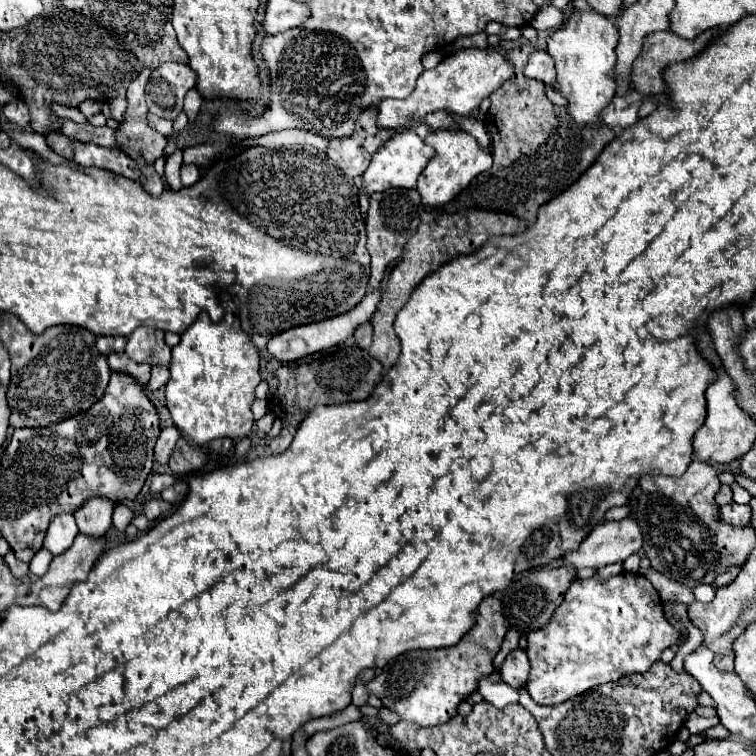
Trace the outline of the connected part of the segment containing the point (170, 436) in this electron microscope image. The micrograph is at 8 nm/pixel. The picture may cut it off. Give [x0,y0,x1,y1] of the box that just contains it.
[154,425,180,463]

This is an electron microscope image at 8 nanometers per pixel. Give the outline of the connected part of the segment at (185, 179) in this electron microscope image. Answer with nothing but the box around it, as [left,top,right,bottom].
[180,165,200,187]

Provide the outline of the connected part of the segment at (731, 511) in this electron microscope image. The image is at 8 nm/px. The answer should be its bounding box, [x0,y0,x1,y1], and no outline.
[720,503,750,527]

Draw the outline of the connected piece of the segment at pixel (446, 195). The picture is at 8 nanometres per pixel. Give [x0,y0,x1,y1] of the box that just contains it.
[418,131,492,207]

